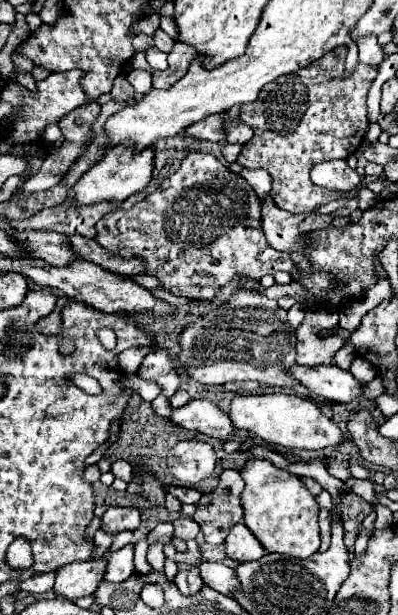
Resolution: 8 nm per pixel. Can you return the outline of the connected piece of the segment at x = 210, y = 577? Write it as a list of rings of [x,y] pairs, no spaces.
[[[204,561],[200,571],[202,571],[204,583],[210,585],[212,589],[224,593],[224,595],[234,597],[234,595],[238,595],[242,591],[242,585],[240,585],[240,581],[236,577],[236,571],[226,567],[226,565],[222,565],[222,563]]]

